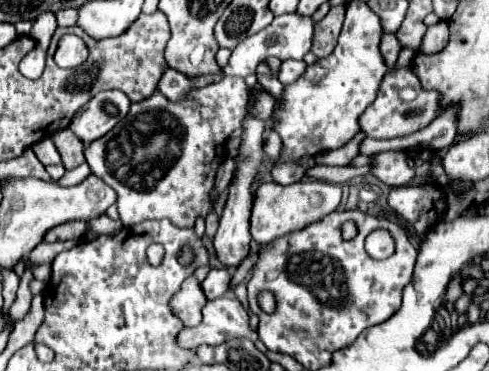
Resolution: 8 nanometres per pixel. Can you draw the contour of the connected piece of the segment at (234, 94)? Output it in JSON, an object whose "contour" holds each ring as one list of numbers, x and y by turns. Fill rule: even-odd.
{"contour":[[224,77,218,83,192,91,180,103,168,101,160,91,152,93,140,103,132,103,128,117,116,125,110,133,86,147,86,161,96,177,108,183,118,193,118,213,124,225,140,223,144,219,170,219,178,227,192,227,196,217,206,217,212,201,210,191,214,177,224,161,224,139,242,125,246,113,248,87,240,77]]}

